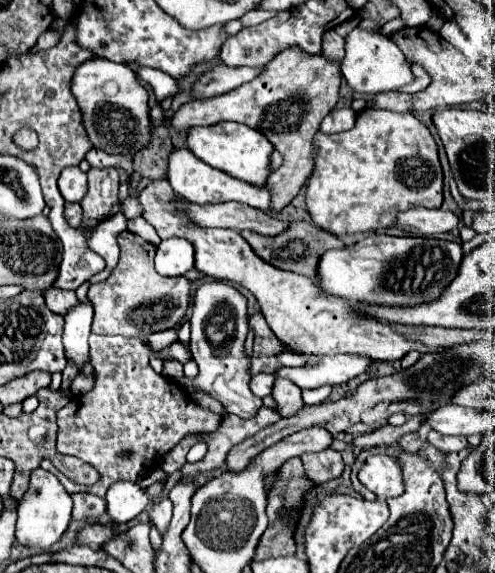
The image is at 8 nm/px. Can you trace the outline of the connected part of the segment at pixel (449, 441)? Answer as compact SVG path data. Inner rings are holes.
M431 430L427 434L427 438L431 440L431 444L435 444L443 452L457 452L457 450L467 448L467 438L465 436L445 436L445 434L439 434L439 432Z

